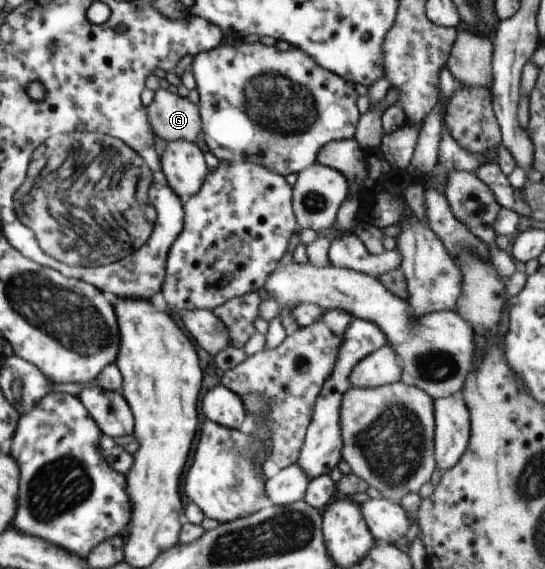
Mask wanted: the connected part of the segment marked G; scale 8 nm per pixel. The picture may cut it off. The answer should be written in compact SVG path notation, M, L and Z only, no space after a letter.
M160 87L147 106L147 115L152 130L164 142L197 144L202 130L199 105L192 103L188 97L181 97L174 89Z

